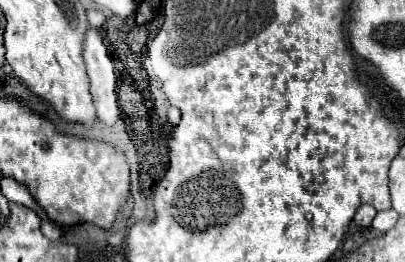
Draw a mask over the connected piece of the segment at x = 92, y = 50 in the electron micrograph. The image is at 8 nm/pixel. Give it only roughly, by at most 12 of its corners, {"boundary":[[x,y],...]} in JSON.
{"boundary":[[84,36],[90,92],[98,118],[112,126],[120,114],[116,76],[102,38]]}

